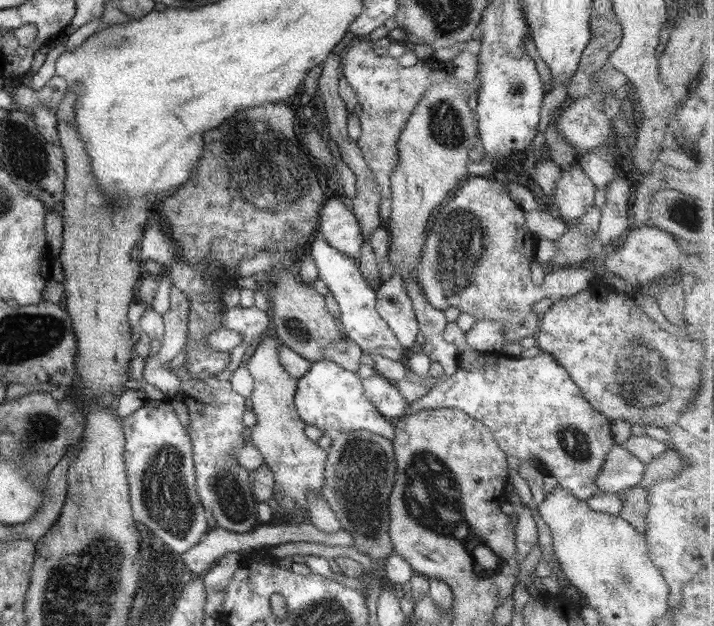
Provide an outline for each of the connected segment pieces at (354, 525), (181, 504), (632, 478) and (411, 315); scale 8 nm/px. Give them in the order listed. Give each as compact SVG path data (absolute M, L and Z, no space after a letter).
M368 430L342 432L328 449L321 494L337 514L341 528L353 537L353 546L372 562L395 554L388 528L388 496L396 483L397 463L393 443Z
M150 400L134 414L121 418L125 435L125 470L132 516L147 526L174 553L182 555L209 532L206 509L196 491L193 447L189 430L180 424L171 404Z
M616 445L607 454L597 486L601 492L610 494L636 487L642 481L646 466L626 448Z
M397 272L389 280L381 282L376 291L376 310L392 329L406 351L416 344L419 332L413 304L402 276Z

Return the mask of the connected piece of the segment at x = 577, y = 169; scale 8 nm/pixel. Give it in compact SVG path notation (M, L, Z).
M578 159L573 164L569 164L566 170L561 170L560 178L556 182L552 195L554 206L558 208L558 214L560 214L559 218L566 222L576 222L584 214L587 214L595 204L594 191L596 191L595 184L588 178Z

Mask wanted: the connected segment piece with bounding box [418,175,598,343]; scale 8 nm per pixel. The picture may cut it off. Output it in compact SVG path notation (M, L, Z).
M468 176L452 192L446 206L436 216L430 226L426 241L422 245L420 263L418 263L418 281L426 300L438 310L444 311L456 306L460 312L472 314L476 320L494 320L504 328L506 343L520 341L525 336L534 336L538 330L539 318L532 306L547 298L556 302L562 298L590 290L592 283L598 280L595 271L582 266L557 266L546 275L545 286L534 285L530 278L530 262L535 260L538 238L526 226L525 212L508 192L508 185L496 179L481 176Z

